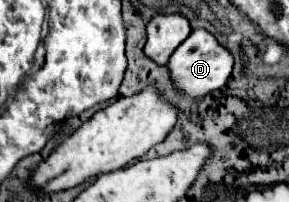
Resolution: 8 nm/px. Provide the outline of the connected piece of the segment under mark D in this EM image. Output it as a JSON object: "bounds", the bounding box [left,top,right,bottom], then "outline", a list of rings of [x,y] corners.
{"bounds":[169,28,233,98],"outline":[[[195,28],[185,42],[179,44],[179,48],[173,52],[171,60],[169,60],[169,70],[171,70],[171,78],[177,82],[177,86],[193,98],[199,96],[207,96],[213,90],[219,90],[227,84],[231,70],[233,70],[233,54],[231,50],[227,50],[225,46],[221,46],[217,42],[217,38],[207,32],[205,28]]]}

